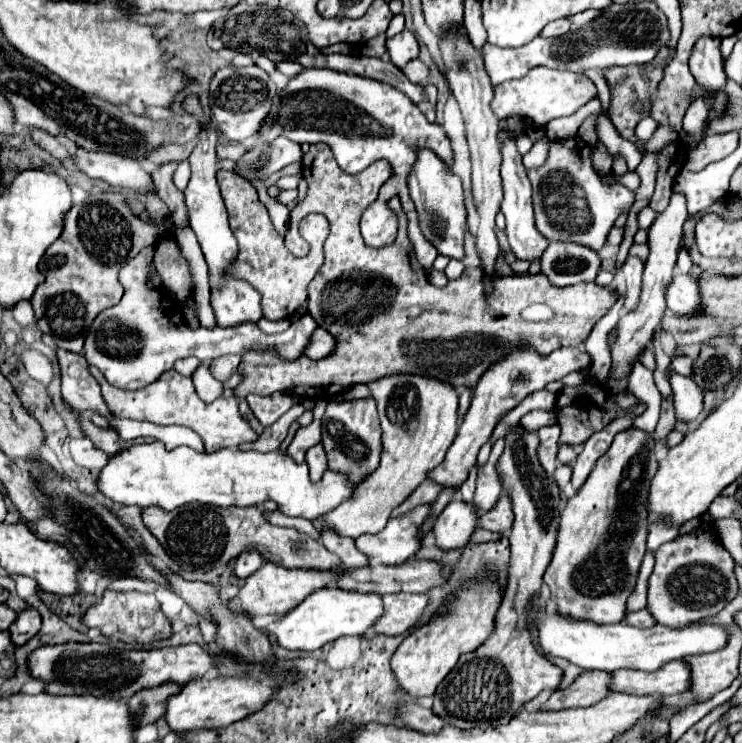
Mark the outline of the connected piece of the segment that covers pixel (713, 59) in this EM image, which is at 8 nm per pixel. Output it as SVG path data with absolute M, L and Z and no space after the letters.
M702 38L694 44L690 56L690 70L696 78L696 84L704 96L708 96L708 104L712 96L724 90L726 74L720 56L720 40L718 38Z

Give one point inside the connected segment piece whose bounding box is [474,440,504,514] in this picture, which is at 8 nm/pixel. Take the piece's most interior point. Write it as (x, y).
(489, 484)

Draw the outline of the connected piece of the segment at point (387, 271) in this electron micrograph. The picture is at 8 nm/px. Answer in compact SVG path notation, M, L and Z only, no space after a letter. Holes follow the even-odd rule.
M312 144L302 158L302 176L308 182L308 192L290 212L284 243L292 254L304 257L310 247L298 236L300 220L312 212L330 220L332 234L324 244L324 264L308 286L308 312L334 336L336 346L320 360L306 356L282 360L272 348L246 352L238 366L242 380L234 388L236 400L244 400L248 394L270 396L274 392L292 392L296 398L328 398L354 384L366 384L398 372L434 376L454 386L472 386L508 346L526 342L542 356L562 346L578 346L588 338L596 320L616 302L618 294L610 288L594 282L558 288L542 272L508 278L498 276L494 292L486 296L480 282L482 270L465 268L458 280L438 290L428 282L426 270L412 262L406 216L398 198L396 202L388 202L388 208L398 218L396 240L382 248L364 244L360 218L376 202L380 186L392 176L386 160L376 160L358 174L346 174L326 144ZM380 302L382 306L378 306Z

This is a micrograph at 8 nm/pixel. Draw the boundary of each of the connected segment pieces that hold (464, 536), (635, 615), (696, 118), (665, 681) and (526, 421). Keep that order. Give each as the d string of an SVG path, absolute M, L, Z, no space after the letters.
M452 500L442 510L442 514L434 524L432 532L436 538L436 546L442 550L464 548L470 542L470 534L474 526L476 526L474 506L460 500Z
M638 610L638 612L628 612L624 618L626 624L634 626L634 628L650 628L656 624L656 620L648 614L648 610Z
M698 96L698 98L694 98L694 100L690 102L690 106L688 106L686 114L684 114L684 130L686 130L688 134L700 132L700 128L702 128L704 122L706 122L706 118L708 118L708 106L706 106L704 98Z
M670 662L662 670L648 674L640 670L618 670L614 672L612 690L626 694L684 694L690 692L690 666L688 662Z
M534 410L534 412L528 412L526 416L522 416L520 424L522 424L522 426L524 426L526 430L534 432L534 430L538 430L538 428L542 428L542 426L554 424L554 414L552 414L552 412L542 412L542 410Z

